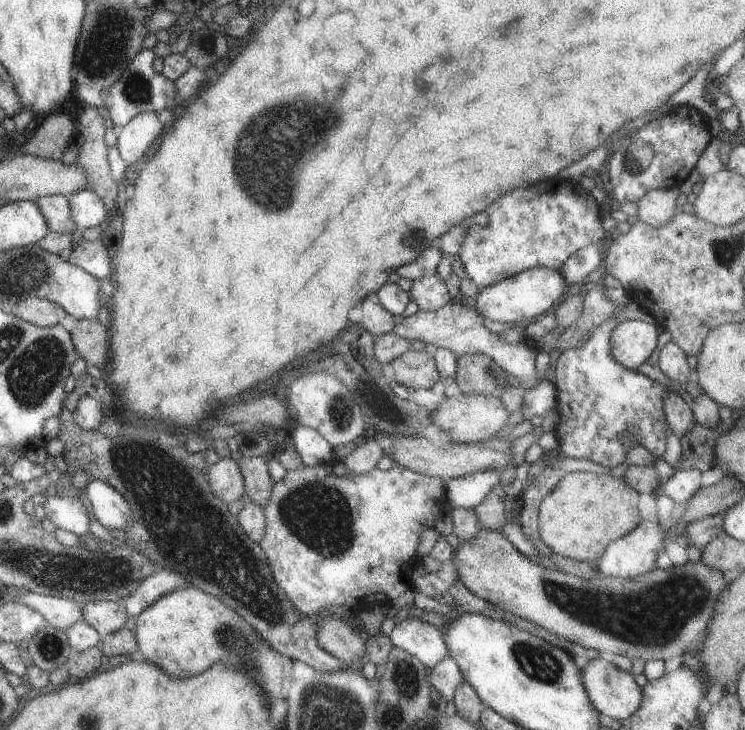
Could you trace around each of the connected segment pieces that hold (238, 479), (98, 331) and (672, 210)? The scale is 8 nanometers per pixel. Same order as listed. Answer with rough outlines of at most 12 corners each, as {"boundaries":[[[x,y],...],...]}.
{"boundaries":[[[220,458],[205,470],[224,503],[246,492],[239,464]],[[75,319],[77,356],[101,368],[110,357],[110,329],[98,319]],[[678,188],[654,189],[637,202],[639,220],[668,224],[681,210]]]}

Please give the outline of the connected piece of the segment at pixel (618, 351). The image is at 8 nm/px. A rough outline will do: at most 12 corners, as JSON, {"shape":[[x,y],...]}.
{"shape":[[641,320],[611,332],[611,355],[637,369],[658,347],[660,330]]}

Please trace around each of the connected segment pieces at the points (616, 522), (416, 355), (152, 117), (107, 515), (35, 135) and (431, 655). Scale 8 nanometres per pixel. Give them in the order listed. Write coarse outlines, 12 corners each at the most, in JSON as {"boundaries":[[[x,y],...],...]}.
{"boundaries":[[[653,466],[565,472],[539,506],[541,540],[596,561],[641,523]],[[410,349],[390,361],[394,380],[409,390],[439,378],[434,355]],[[140,113],[117,130],[126,165],[138,162],[163,133],[164,118]],[[104,481],[83,492],[94,517],[108,530],[133,522],[126,499]],[[63,110],[32,126],[20,152],[60,161],[76,130]],[[408,617],[390,642],[431,669],[449,655],[441,626]]]}

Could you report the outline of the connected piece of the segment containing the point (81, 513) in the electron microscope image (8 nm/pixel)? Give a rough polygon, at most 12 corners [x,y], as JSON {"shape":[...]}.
{"shape":[[51,496],[44,512],[56,528],[90,540],[80,496]]}

